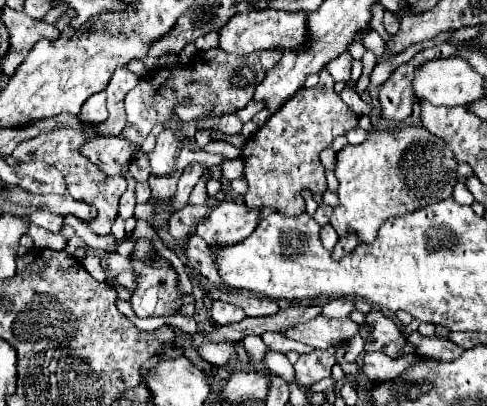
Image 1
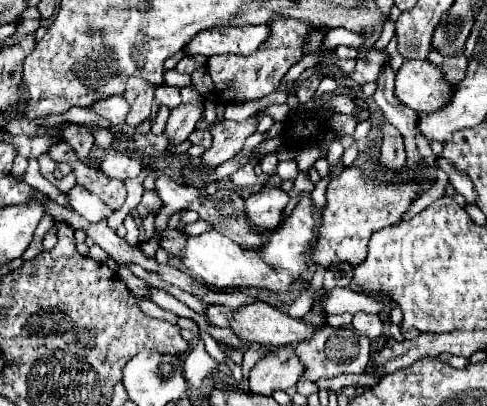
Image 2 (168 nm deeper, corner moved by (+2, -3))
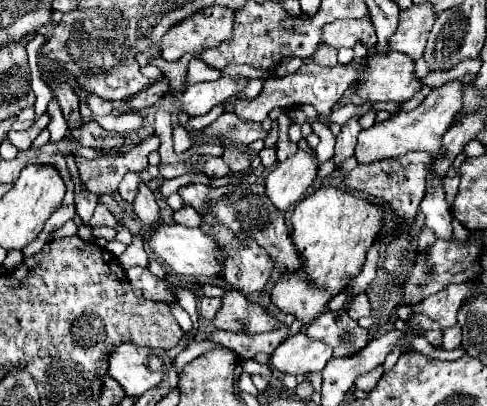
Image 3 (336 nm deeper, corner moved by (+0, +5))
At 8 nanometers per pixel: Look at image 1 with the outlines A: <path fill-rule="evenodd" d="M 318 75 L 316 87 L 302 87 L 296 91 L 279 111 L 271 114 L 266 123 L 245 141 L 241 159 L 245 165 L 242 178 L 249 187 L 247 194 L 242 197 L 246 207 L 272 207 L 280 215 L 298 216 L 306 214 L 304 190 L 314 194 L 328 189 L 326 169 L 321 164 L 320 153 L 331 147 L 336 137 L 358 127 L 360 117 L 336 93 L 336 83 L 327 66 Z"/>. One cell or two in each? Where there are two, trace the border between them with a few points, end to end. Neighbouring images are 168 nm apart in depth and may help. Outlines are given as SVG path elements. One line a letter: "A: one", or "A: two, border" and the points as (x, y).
A: one

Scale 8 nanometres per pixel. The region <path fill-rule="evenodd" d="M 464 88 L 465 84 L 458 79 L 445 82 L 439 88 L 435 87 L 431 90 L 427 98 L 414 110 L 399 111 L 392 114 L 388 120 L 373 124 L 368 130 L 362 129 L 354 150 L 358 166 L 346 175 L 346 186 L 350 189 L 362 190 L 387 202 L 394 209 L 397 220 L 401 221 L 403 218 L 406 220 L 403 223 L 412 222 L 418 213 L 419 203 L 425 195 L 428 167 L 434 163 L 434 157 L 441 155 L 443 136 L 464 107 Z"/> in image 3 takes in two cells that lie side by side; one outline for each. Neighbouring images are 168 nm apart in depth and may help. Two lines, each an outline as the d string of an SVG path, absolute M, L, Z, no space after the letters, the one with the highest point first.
M458 79L445 82L439 88L431 90L427 98L414 110L399 111L388 120L373 124L368 130L362 129L354 150L358 164L401 157L411 151L432 153L434 157L441 155L443 136L464 107L464 88L465 84Z
M411 151L403 156L379 160L370 164L358 164L358 166L346 175L348 188L362 190L379 200L387 202L395 211L397 220L403 223L412 222L417 215L419 203L425 195L425 179L430 164L434 163L432 153Z

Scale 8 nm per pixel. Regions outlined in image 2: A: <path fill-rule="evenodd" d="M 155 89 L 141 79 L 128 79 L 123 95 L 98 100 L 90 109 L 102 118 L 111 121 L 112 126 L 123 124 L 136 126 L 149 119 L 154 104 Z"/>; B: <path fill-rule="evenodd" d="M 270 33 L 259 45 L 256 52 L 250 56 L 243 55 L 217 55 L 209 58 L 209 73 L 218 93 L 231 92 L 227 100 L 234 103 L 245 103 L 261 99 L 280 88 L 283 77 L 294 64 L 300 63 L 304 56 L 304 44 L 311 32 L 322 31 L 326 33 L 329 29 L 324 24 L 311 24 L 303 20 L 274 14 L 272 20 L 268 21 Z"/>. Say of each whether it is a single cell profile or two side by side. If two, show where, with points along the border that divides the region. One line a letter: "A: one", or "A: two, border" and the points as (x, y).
A: two, border (123, 95), (129, 105), (125, 119), (126, 122)
B: one

